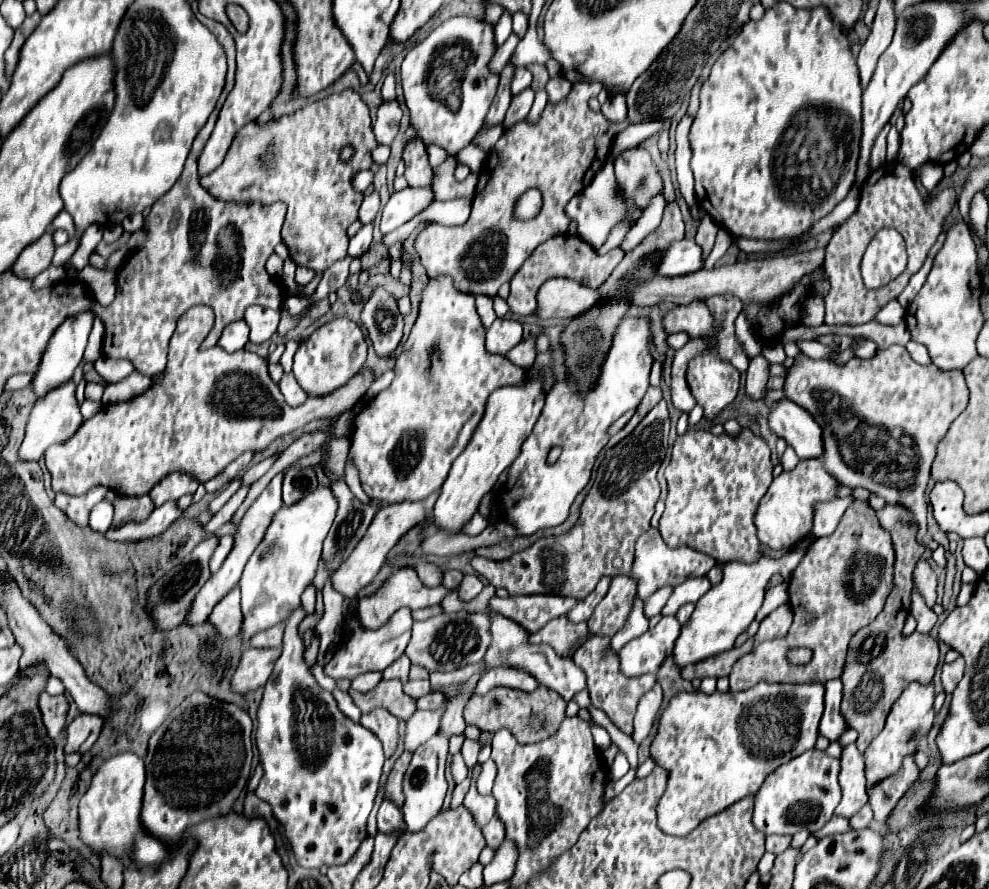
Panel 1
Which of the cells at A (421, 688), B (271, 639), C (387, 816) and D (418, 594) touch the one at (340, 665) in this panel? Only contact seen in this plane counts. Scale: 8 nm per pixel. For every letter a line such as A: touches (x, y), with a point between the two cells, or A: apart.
A: apart
B: apart
C: apart
D: touches (384, 623)

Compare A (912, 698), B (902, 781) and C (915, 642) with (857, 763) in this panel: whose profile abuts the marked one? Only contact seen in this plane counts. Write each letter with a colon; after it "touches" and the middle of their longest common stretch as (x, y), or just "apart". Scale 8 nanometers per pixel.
A: touches (864, 771)
B: touches (867, 794)
C: touches (858, 749)

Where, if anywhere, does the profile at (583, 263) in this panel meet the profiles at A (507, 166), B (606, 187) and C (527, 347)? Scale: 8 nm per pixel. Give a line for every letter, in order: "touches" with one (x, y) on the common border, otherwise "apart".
A: touches (533, 252)
B: touches (586, 241)
C: apart

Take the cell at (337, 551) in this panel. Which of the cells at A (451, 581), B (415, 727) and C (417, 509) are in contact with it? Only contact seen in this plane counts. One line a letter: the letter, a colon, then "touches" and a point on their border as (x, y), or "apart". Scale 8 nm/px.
A: apart
B: apart
C: touches (355, 544)

